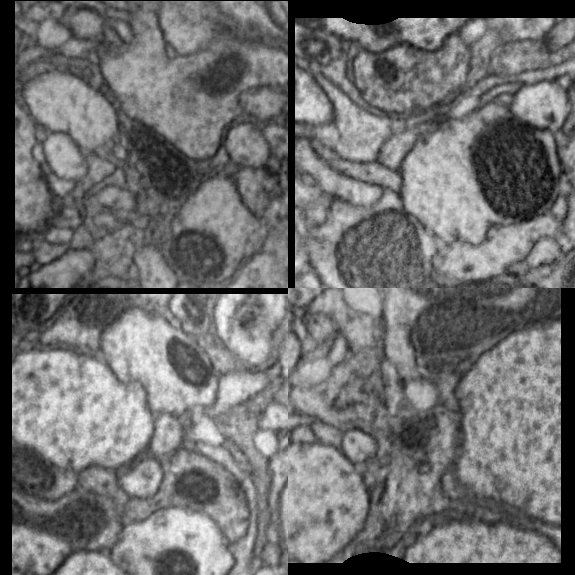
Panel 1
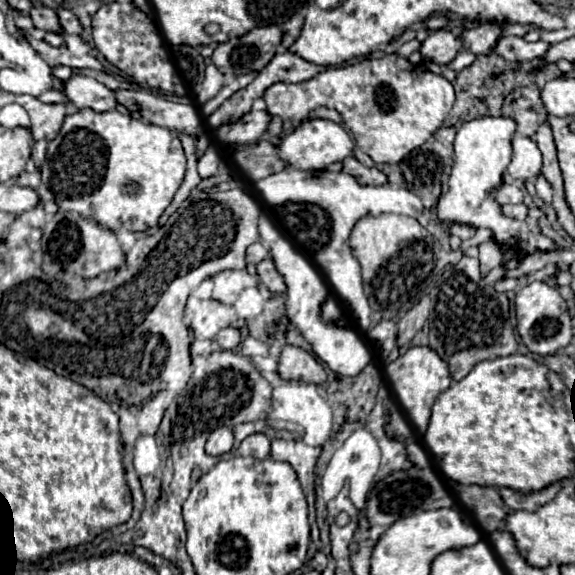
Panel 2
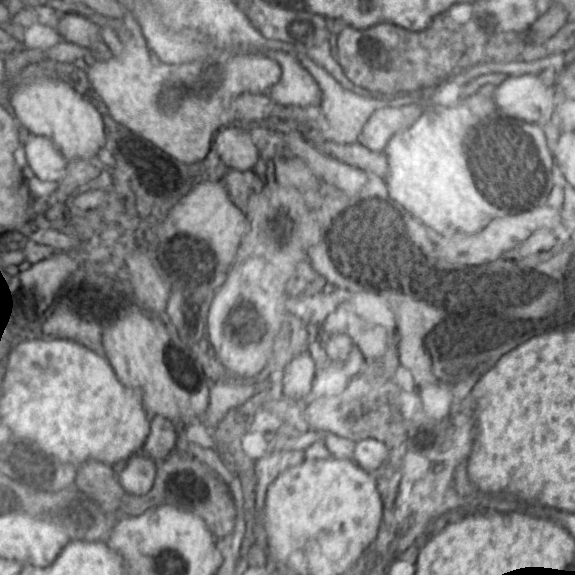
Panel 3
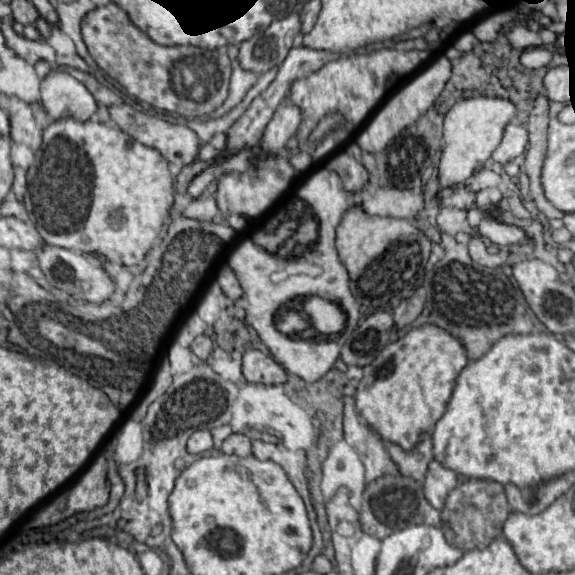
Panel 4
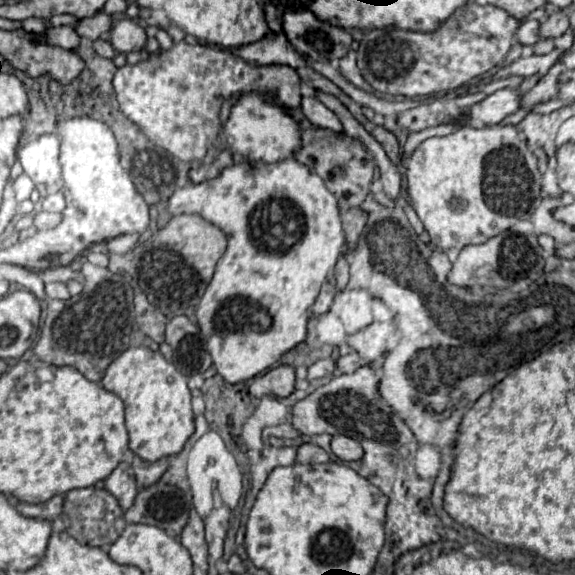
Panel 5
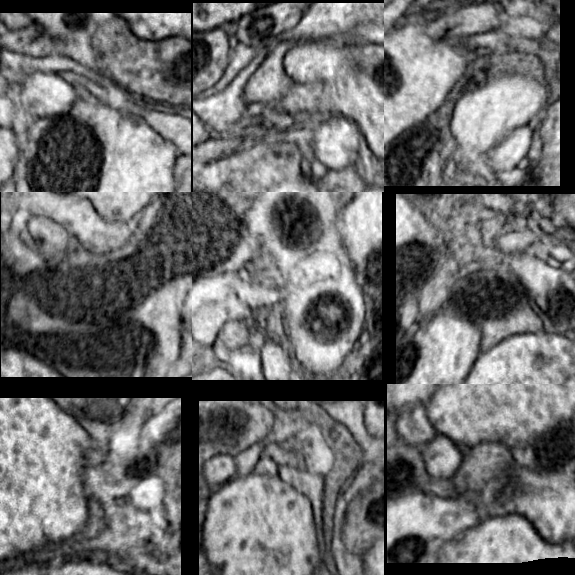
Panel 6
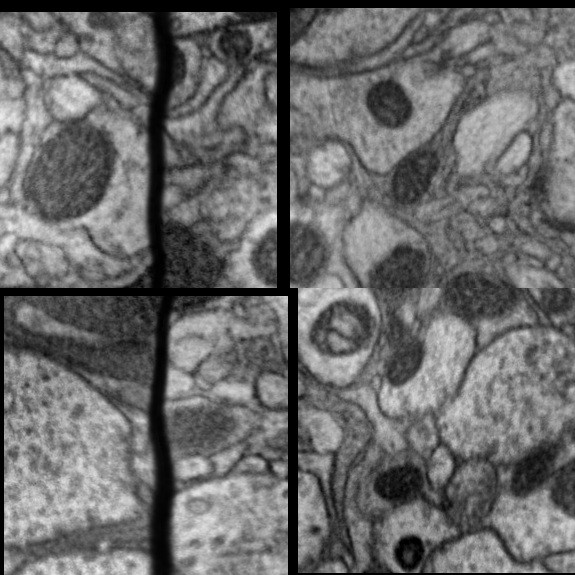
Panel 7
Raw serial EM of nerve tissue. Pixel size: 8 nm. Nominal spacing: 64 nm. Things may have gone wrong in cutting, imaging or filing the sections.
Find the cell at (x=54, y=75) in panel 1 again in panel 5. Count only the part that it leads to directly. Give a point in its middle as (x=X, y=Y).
(x=100, y=205)

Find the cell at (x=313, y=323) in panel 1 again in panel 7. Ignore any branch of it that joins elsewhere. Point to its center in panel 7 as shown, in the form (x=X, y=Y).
(x=215, y=368)

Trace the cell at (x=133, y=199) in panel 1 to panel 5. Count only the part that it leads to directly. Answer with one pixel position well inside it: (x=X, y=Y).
(x=48, y=221)

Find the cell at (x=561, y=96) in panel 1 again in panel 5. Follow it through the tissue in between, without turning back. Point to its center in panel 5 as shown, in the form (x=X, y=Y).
(x=494, y=108)

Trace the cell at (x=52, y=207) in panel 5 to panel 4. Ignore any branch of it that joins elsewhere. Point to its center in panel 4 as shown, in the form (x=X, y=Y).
(x=483, y=179)

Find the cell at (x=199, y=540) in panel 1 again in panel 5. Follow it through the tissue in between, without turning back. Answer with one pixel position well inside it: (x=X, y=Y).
(x=166, y=568)

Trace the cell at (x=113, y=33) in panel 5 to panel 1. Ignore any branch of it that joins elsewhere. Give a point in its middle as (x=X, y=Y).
(x=85, y=23)

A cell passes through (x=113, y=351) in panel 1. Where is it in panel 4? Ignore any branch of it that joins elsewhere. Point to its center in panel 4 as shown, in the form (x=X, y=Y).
(x=405, y=389)

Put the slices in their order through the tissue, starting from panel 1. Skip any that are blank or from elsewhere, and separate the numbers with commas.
1, 3, 6, 7, 4, 2, 5

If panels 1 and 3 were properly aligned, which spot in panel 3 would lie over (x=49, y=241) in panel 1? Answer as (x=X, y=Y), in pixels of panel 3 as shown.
(x=35, y=242)

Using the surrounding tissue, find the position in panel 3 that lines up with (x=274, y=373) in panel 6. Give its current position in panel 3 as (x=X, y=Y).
(x=299, y=387)

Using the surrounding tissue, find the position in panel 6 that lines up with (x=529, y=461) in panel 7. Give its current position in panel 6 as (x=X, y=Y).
(x=547, y=445)

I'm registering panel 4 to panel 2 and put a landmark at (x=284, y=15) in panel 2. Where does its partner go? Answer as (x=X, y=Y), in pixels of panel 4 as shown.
(x=299, y=4)

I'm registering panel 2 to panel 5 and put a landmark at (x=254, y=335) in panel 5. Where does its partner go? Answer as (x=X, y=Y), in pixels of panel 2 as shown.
(x=336, y=323)

